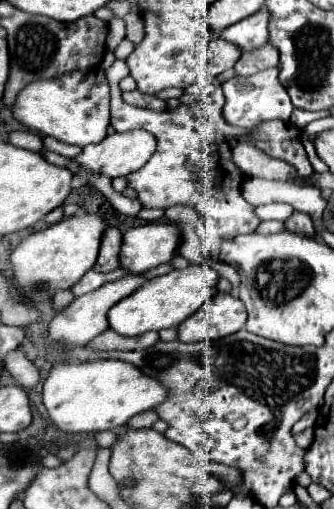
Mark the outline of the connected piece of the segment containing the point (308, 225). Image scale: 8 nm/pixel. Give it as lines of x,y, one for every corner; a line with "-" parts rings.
294,212
294,218
288,218
288,220
286,220
286,228
288,228
290,232
304,234
304,236
308,236
308,238
314,238
314,240
318,240
318,236
316,236
316,230
314,230
314,226
312,226
312,220
308,218
308,214

